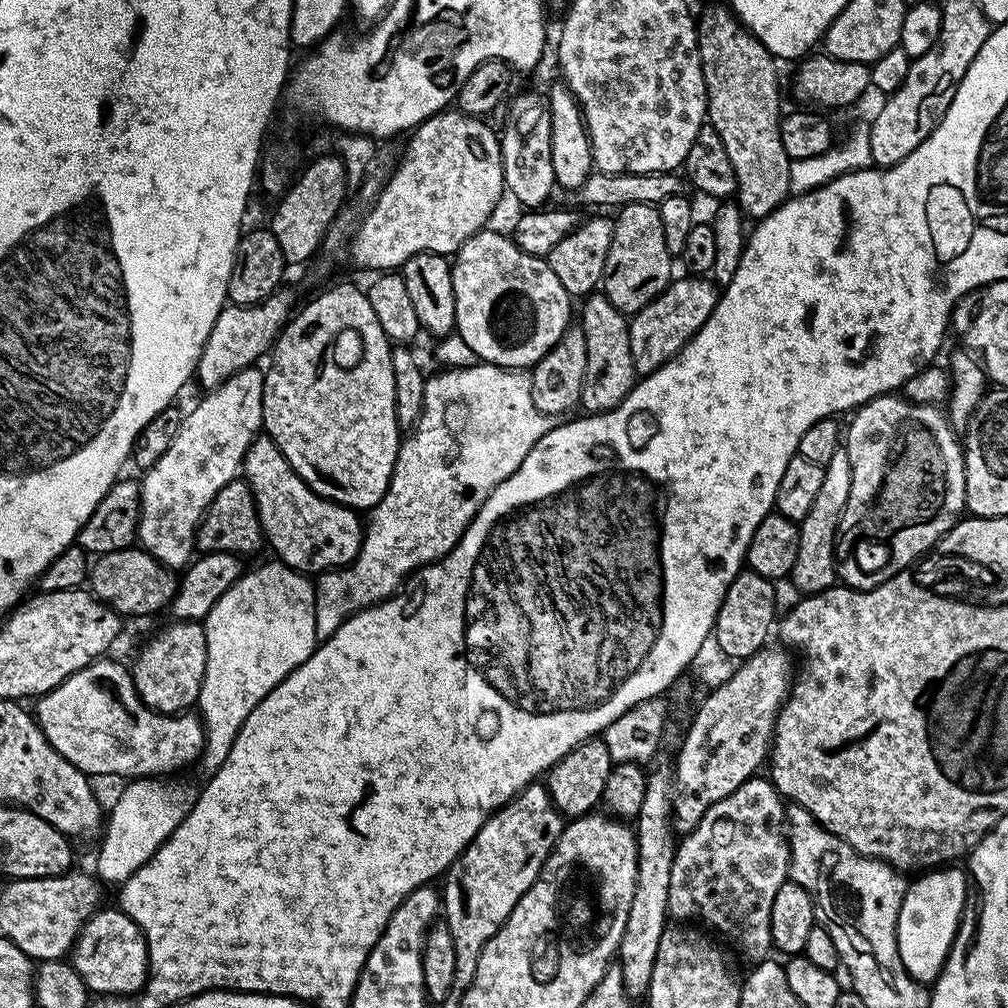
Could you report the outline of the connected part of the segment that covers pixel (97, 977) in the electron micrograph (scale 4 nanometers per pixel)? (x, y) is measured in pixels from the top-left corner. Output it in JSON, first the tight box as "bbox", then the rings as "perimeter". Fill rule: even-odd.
{"bbox":[71,908,148,996],"perimeter":[[[119,908],[99,909],[84,923],[76,938],[71,964],[78,970],[82,982],[86,982],[89,993],[100,996],[134,996],[141,992],[148,980],[148,943],[144,932]]]}

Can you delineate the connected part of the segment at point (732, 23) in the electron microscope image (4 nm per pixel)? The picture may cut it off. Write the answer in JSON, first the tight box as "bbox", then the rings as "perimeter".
{"bbox":[696,6,789,220],"perimeter":[[[727,6],[708,7],[697,19],[696,40],[708,95],[707,123],[718,133],[734,168],[736,202],[747,217],[761,220],[789,197],[789,155],[782,147],[777,61]]]}

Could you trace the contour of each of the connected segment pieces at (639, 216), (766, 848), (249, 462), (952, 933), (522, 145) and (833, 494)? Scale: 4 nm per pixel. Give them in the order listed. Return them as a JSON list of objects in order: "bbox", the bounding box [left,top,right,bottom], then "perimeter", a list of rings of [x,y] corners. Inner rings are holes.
[{"bbox":[602,204,674,314],"perimeter":[[[625,204],[616,214],[612,225],[614,238],[610,242],[610,254],[606,254],[602,294],[619,312],[635,314],[658,299],[672,283],[674,258],[666,250],[666,238],[662,235],[662,218],[657,205]]]},{"bbox":[668,779,792,958],"perimeter":[[[771,779],[747,780],[734,794],[714,802],[698,822],[693,832],[677,843],[676,857],[670,870],[670,898],[668,914],[676,922],[705,920],[717,928],[728,940],[733,940],[748,956],[764,958],[773,951],[770,934],[770,910],[778,890],[790,878],[788,864],[792,849],[786,831],[786,800],[772,784]]]},{"bbox":[242,434,365,574],"perimeter":[[[266,434],[257,436],[246,450],[242,465],[243,479],[247,480],[256,509],[260,515],[260,531],[263,539],[276,551],[275,559],[296,572],[319,574],[329,572],[332,568],[345,568],[358,554],[364,541],[365,525],[359,520],[357,513],[345,504],[336,504],[333,500],[325,500],[317,496],[308,483],[292,469],[290,462],[278,450],[276,443]]]},{"bbox":[896,866,970,986],"perimeter":[[[944,866],[939,870],[928,870],[921,876],[924,877],[917,884],[909,883],[908,891],[904,893],[904,901],[898,914],[896,941],[902,966],[906,966],[910,978],[914,978],[921,986],[928,986],[940,977],[940,971],[944,969],[944,963],[952,949],[960,919],[964,913],[964,906],[970,900],[970,880],[965,869],[960,866]]]},{"bbox":[499,92,558,210],"perimeter":[[[520,92],[507,101],[504,129],[499,129],[500,157],[504,171],[504,187],[525,209],[535,210],[547,205],[558,185],[550,159],[550,106],[547,95],[541,92]]]},{"bbox":[790,450,850,594],"perimeter":[[[841,450],[830,458],[824,467],[822,486],[818,490],[818,498],[814,498],[814,506],[810,506],[810,514],[798,522],[798,558],[794,558],[790,583],[800,594],[821,592],[837,583],[836,574],[836,531],[840,529],[840,519],[844,513],[846,502],[850,498],[850,458],[847,451]]]}]

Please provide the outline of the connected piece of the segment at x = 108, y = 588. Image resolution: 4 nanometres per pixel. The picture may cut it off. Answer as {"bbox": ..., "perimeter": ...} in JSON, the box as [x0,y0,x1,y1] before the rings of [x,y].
{"bbox":[90,546,178,617],"perimeter":[[[139,546],[114,550],[105,556],[95,557],[90,568],[90,591],[97,600],[108,605],[108,607],[120,613],[121,617],[128,616],[152,616],[171,605],[172,599],[176,597],[178,587],[178,576],[171,568],[167,568],[162,562],[158,562],[148,552]]]}

